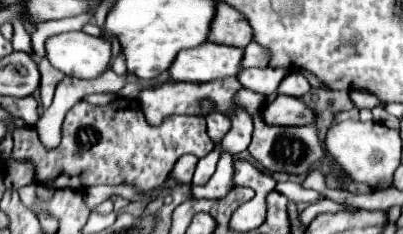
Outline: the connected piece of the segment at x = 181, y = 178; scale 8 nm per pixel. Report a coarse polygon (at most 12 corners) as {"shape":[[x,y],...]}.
{"shape":[[195,156],[179,158],[171,178],[177,184],[191,184]]}

